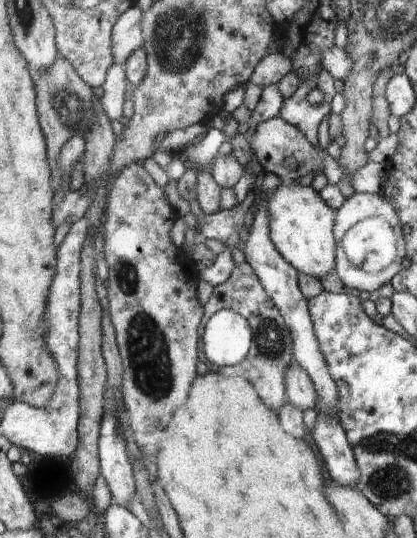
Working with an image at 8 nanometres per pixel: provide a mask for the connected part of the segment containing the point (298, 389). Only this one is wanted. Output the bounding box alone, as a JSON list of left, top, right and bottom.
[285,361,318,412]

